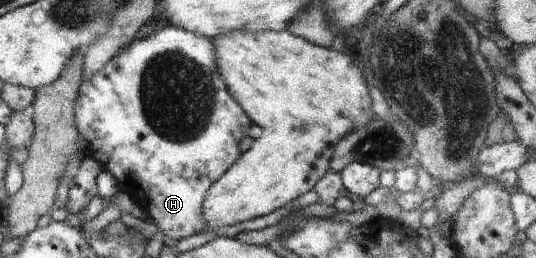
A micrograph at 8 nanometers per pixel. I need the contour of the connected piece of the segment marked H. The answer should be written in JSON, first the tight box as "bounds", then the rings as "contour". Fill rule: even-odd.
{"bounds":[74,23,252,241],"contour":[[[165,23],[162,30],[152,34],[147,38],[134,39],[128,46],[125,46],[119,53],[108,62],[98,74],[92,74],[90,78],[83,78],[79,86],[78,98],[74,104],[75,123],[83,141],[85,151],[91,151],[91,156],[99,158],[99,163],[103,171],[111,172],[118,181],[119,187],[132,195],[132,198],[141,204],[141,208],[146,212],[146,217],[152,226],[163,232],[167,241],[182,240],[198,232],[209,231],[204,214],[202,214],[202,204],[210,186],[214,184],[227,170],[238,160],[242,154],[240,142],[244,137],[248,137],[248,130],[252,125],[248,114],[240,108],[240,104],[230,96],[216,64],[216,50],[214,50],[214,40],[205,36],[194,34],[192,31],[178,28],[177,26]]]}

